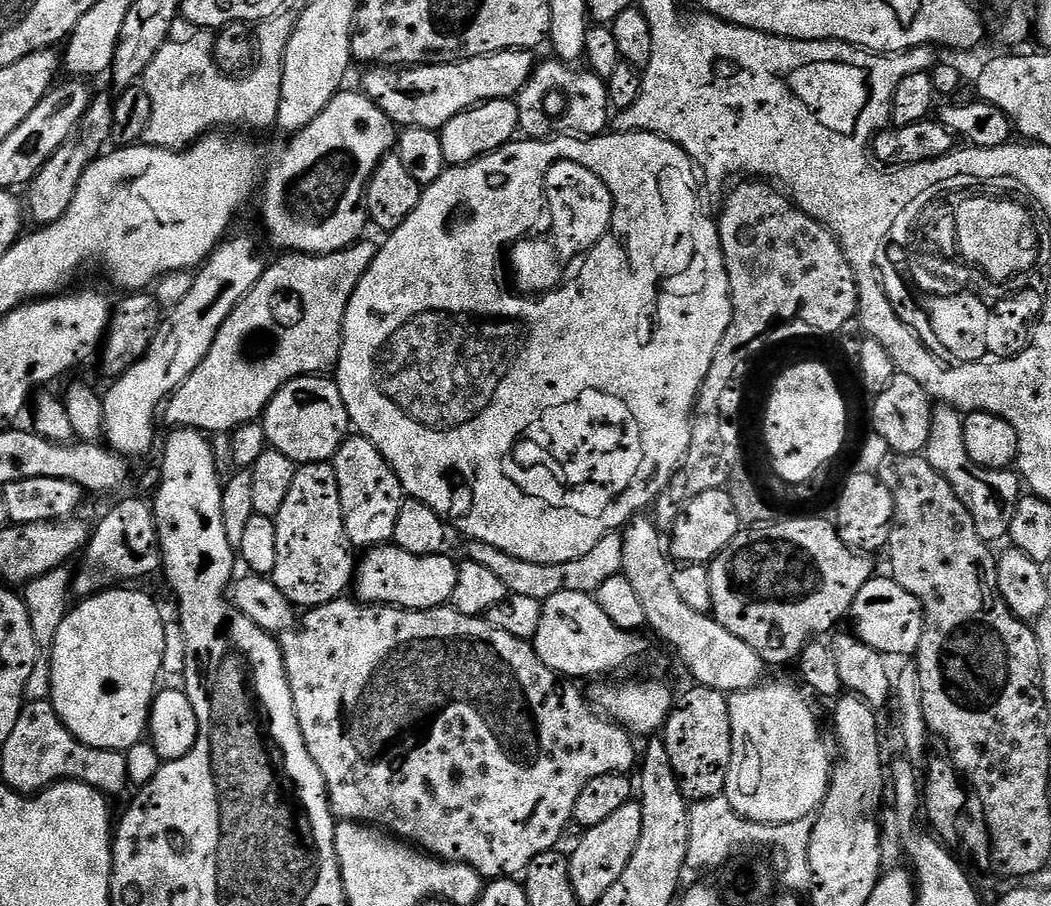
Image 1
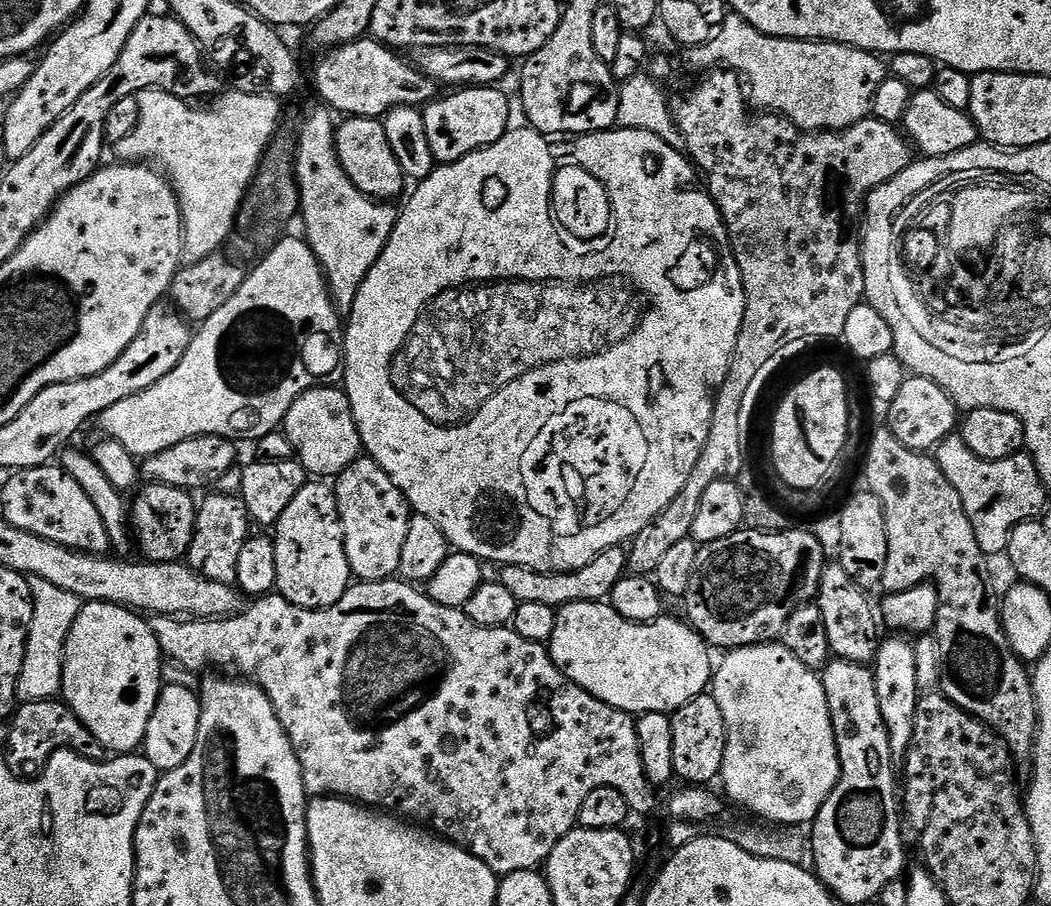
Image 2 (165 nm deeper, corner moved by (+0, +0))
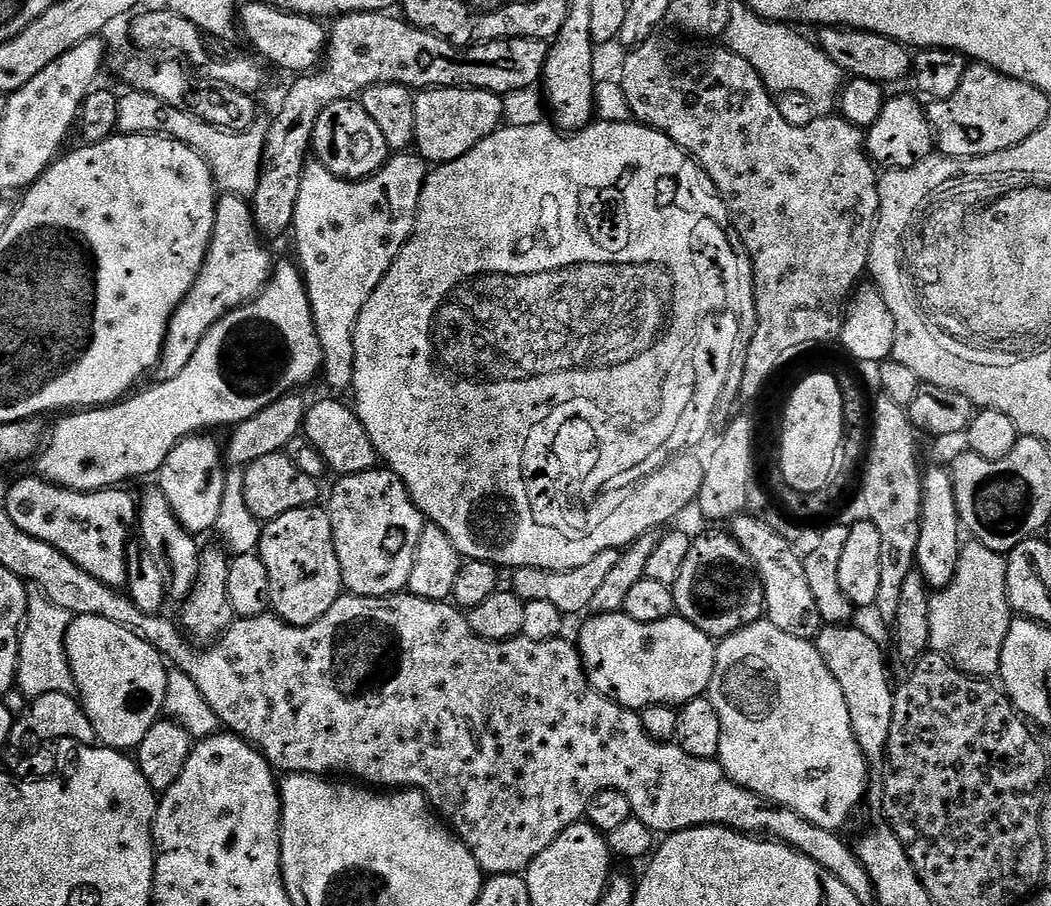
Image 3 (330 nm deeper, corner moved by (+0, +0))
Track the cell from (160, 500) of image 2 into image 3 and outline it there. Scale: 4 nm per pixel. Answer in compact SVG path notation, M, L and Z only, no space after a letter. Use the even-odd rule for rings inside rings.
M197 434L188 436L185 440L179 440L166 454L166 462L162 462L158 473L158 486L162 494L166 494L166 502L170 502L170 510L178 518L178 522L187 532L201 534L200 532L211 533L218 522L218 514L222 510L222 490L224 489L224 478L226 475L226 460L222 455L221 441L216 441L212 434Z

